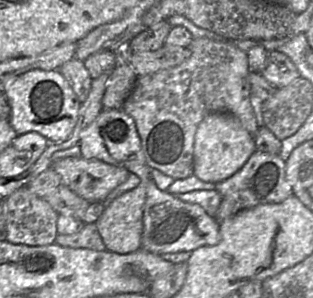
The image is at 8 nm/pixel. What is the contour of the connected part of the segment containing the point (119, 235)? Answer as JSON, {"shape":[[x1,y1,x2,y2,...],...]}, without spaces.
{"shape":[[146,182,109,203,95,222,107,251,131,253,141,248]]}

